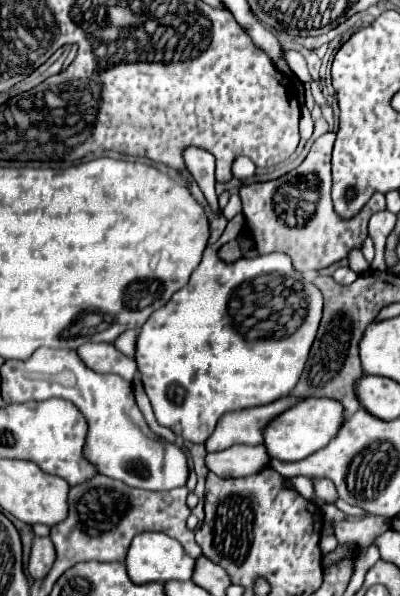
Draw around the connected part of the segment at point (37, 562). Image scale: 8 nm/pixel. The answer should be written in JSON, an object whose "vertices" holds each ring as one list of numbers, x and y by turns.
{"vertices":[[33,538,31,544,31,556,29,556,29,564,27,570,31,574,33,580,39,580,47,574,47,570,51,570,55,562,55,548,51,538]]}

